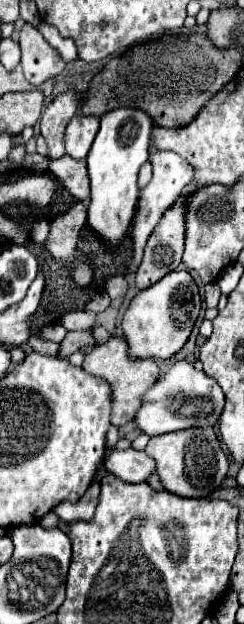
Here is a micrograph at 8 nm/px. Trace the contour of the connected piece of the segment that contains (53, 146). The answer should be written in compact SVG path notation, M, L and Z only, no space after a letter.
M70 90L60 94L42 114L40 118L40 134L48 144L48 158L56 160L64 156L64 130L72 116L78 112L78 92Z

